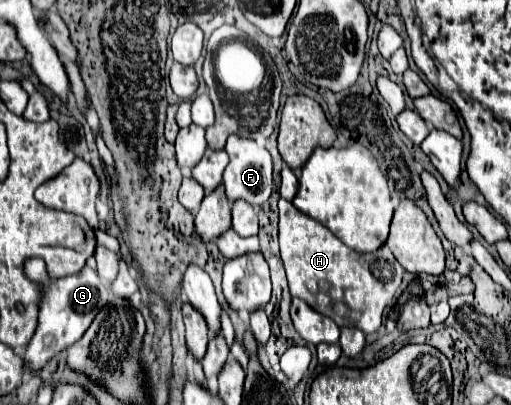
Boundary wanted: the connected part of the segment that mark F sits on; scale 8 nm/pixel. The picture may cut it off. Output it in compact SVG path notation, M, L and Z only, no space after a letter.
M229 135L225 151L229 153L229 159L231 159L227 169L225 169L225 175L223 175L227 199L231 203L243 199L255 209L263 207L273 193L273 159L271 159L271 153L265 147L261 147L257 141L245 139L239 135Z

